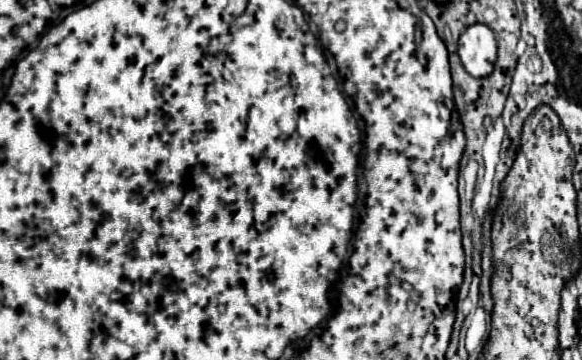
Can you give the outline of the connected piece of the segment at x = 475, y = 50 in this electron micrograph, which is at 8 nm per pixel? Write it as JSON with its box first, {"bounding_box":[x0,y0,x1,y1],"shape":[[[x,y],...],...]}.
{"bounding_box":[458,25,496,77],"shape":[[[470,25],[458,41],[458,55],[472,77],[488,77],[496,63],[496,37],[486,25]]]}

